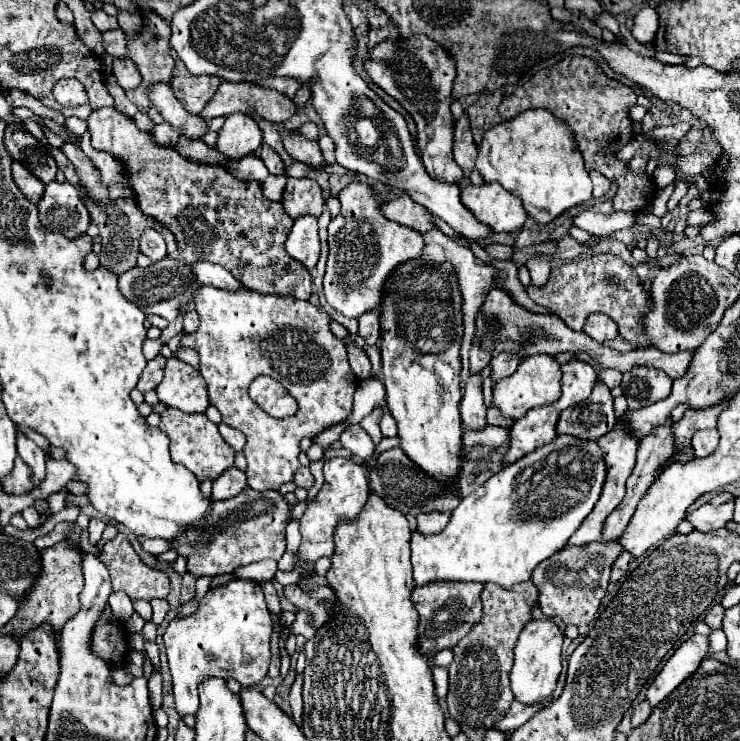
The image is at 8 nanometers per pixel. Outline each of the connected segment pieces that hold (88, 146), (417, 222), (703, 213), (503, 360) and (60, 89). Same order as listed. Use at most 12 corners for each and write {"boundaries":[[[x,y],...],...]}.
{"boundaries":[[[90,133],[82,135],[80,147],[100,169],[106,185],[118,183],[122,163],[110,153],[94,149]],[[410,197],[386,201],[386,219],[418,233],[434,229],[432,215]],[[708,209],[689,213],[689,226],[704,226],[715,219]],[[500,353],[490,361],[492,383],[510,377],[520,357]],[[62,79],[52,89],[58,103],[76,107],[86,103],[80,81]]]}

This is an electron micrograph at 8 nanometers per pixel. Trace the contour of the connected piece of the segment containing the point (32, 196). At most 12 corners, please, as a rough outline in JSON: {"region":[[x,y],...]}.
{"region":[[18,161],[12,163],[12,179],[24,197],[38,203],[44,183]]}

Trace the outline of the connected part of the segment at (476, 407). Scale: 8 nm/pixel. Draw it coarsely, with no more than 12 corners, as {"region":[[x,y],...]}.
{"region":[[480,375],[468,379],[460,401],[468,431],[488,427]]}

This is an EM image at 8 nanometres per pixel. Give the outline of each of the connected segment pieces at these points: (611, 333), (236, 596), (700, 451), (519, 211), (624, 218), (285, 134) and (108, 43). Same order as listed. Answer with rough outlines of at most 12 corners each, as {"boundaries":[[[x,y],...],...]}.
{"boundaries":[[[590,313],[582,331],[598,343],[618,337],[602,313]],[[258,583],[208,591],[164,633],[176,711],[198,685],[264,679],[272,621]],[[716,429],[694,433],[696,457],[706,457],[718,447]],[[498,183],[466,185],[460,199],[496,233],[528,219],[522,201]],[[582,211],[572,221],[596,237],[632,227],[636,213]],[[280,129],[286,151],[310,167],[324,167],[316,141]],[[122,29],[102,33],[104,51],[114,59],[126,55]]]}

